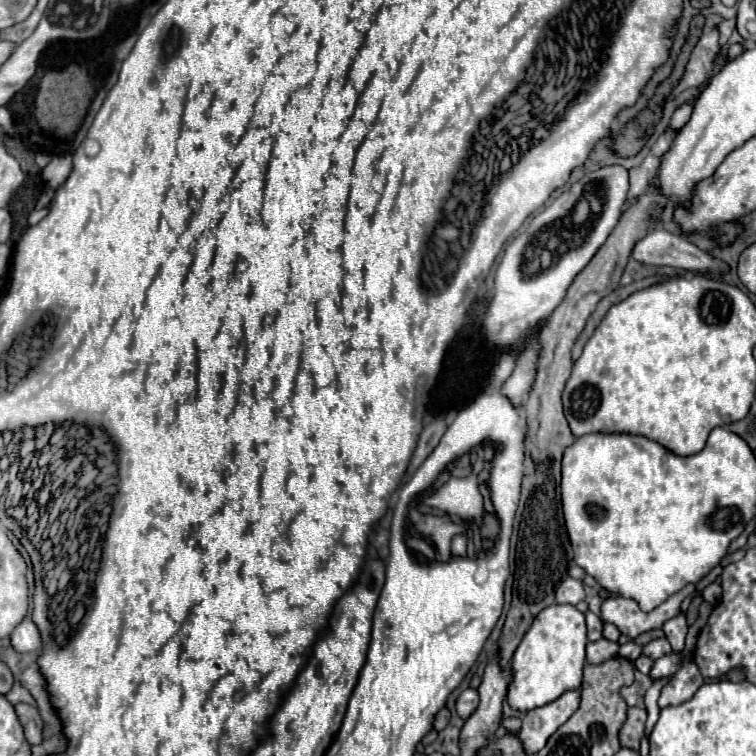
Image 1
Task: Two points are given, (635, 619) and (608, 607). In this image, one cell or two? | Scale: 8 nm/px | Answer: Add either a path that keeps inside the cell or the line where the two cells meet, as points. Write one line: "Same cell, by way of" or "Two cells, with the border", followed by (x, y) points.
Same cell, by way of (619, 619)

